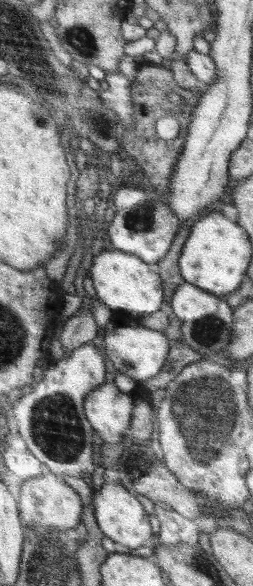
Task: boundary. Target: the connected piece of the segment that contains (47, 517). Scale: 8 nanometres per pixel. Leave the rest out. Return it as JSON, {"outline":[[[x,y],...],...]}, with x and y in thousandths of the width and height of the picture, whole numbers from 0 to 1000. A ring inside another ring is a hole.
{"outline":[[[182,804],[170,811],[146,811],[107,817],[83,829],[75,852],[79,881],[99,889],[103,901],[194,901],[194,904],[241,904],[289,911],[289,904],[324,886],[324,860],[304,840],[245,814]]]}

